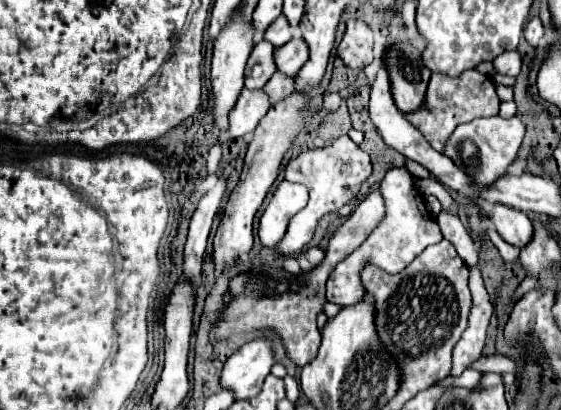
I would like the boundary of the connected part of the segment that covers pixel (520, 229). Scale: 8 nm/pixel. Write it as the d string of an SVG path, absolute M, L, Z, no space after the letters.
M497 203L489 211L489 221L495 225L497 233L511 245L523 247L533 237L533 225L529 217L519 209Z

